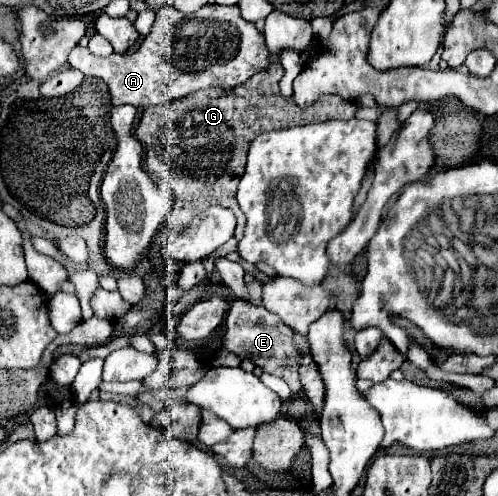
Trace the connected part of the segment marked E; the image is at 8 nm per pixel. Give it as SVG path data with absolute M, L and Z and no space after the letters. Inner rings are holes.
M233 302L225 320L225 328L227 332L223 346L227 352L239 356L241 360L251 360L265 372L283 378L291 386L293 394L299 394L303 390L299 382L299 356L293 344L293 330L287 328L287 324L283 324L277 314L267 312L263 306Z

